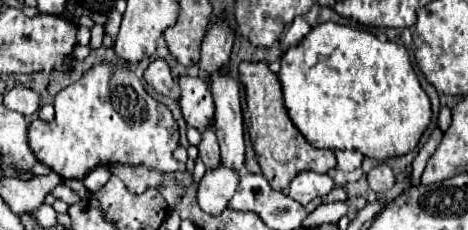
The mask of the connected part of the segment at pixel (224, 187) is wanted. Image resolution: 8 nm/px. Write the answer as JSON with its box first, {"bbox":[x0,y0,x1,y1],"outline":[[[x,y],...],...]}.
{"bbox":[198,164,240,214],"outline":[[[224,164],[206,170],[198,186],[198,204],[208,214],[220,214],[234,196],[240,174]]]}

